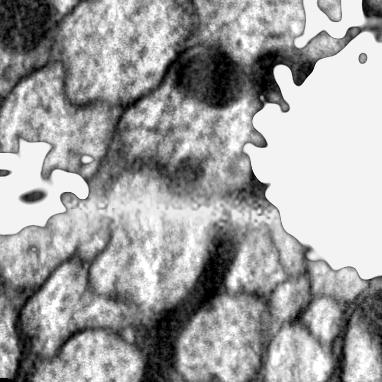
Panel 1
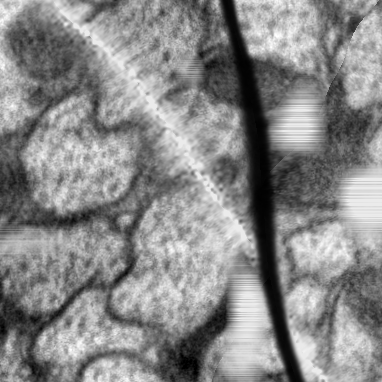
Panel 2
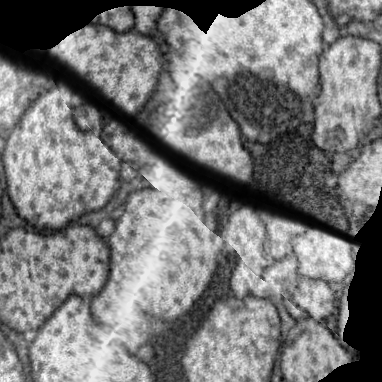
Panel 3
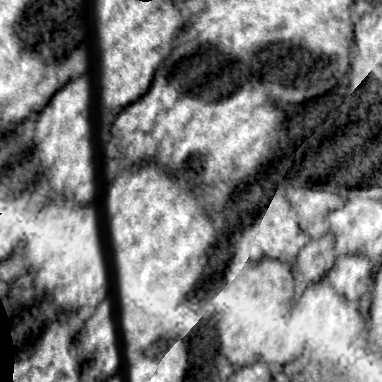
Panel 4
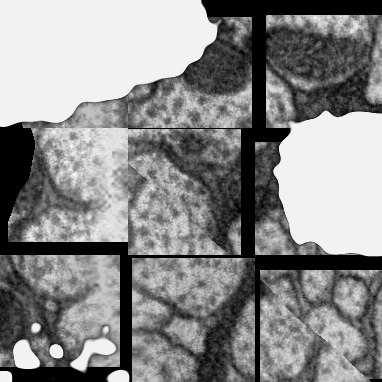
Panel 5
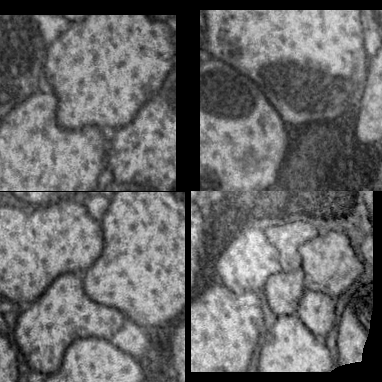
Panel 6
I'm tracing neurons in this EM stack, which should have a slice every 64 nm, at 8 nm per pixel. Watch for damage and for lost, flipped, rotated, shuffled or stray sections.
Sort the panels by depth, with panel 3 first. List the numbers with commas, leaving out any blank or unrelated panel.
3, 4, 1, 2, 6, 5

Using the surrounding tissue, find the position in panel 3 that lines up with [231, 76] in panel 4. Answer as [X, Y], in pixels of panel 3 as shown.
[202, 109]

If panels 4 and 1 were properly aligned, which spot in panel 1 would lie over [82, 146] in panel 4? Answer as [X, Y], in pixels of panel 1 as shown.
[41, 134]

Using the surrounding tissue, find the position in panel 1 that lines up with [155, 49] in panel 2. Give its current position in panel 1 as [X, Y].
[129, 47]

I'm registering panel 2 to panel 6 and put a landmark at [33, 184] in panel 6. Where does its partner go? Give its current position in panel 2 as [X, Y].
[66, 188]

